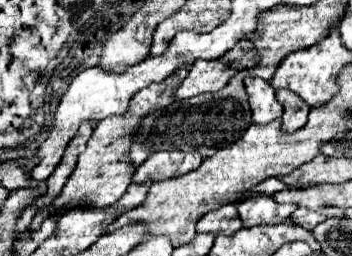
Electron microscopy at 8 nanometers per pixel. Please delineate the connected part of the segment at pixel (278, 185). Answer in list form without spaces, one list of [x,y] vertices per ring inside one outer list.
[[[268,178],[268,180],[260,182],[258,186],[254,186],[252,190],[254,192],[280,192],[280,190],[284,190],[284,186],[286,184],[280,178]]]

